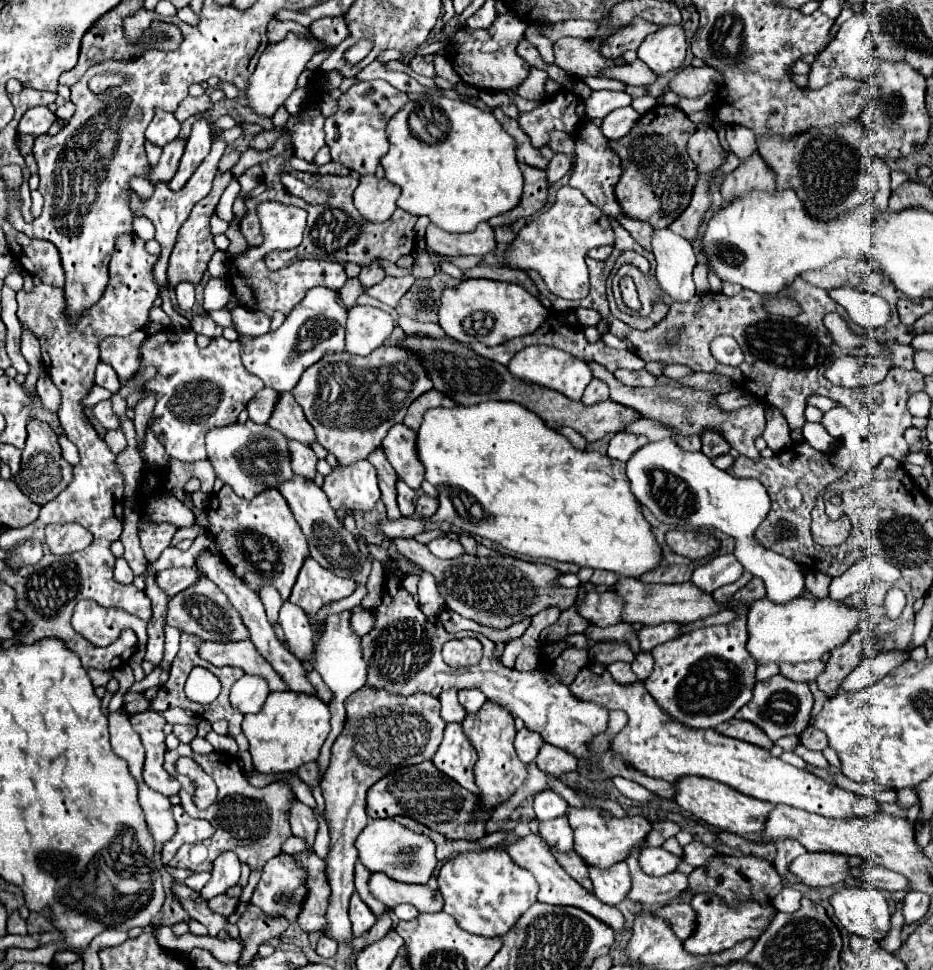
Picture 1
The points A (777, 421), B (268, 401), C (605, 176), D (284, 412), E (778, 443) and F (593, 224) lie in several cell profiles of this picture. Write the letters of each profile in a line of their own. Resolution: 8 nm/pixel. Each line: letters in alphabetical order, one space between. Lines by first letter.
A E
B
C
D
F

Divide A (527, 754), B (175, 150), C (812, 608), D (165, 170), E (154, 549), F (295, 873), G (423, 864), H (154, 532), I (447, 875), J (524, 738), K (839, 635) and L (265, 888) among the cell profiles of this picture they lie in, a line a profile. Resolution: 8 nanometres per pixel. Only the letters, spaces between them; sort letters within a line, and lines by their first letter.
A J
B D
C K
E H
F L
G
I

